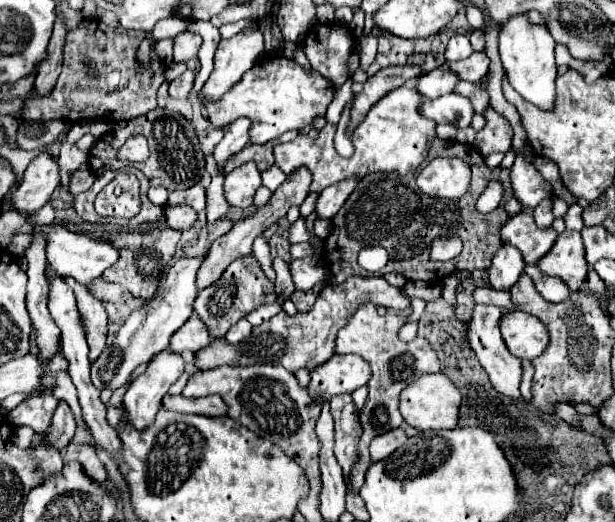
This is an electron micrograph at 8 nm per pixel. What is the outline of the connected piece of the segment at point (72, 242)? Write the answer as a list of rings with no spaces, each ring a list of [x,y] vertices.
[[[34,226],[34,228],[42,228],[48,236],[48,248],[46,248],[46,258],[48,264],[60,274],[60,276],[72,276],[76,282],[88,286],[94,278],[98,278],[106,268],[114,266],[114,262],[118,262],[120,254],[112,244],[102,244],[102,242],[94,242],[88,236],[76,236],[72,232],[68,232],[66,228],[56,228],[56,226]]]

